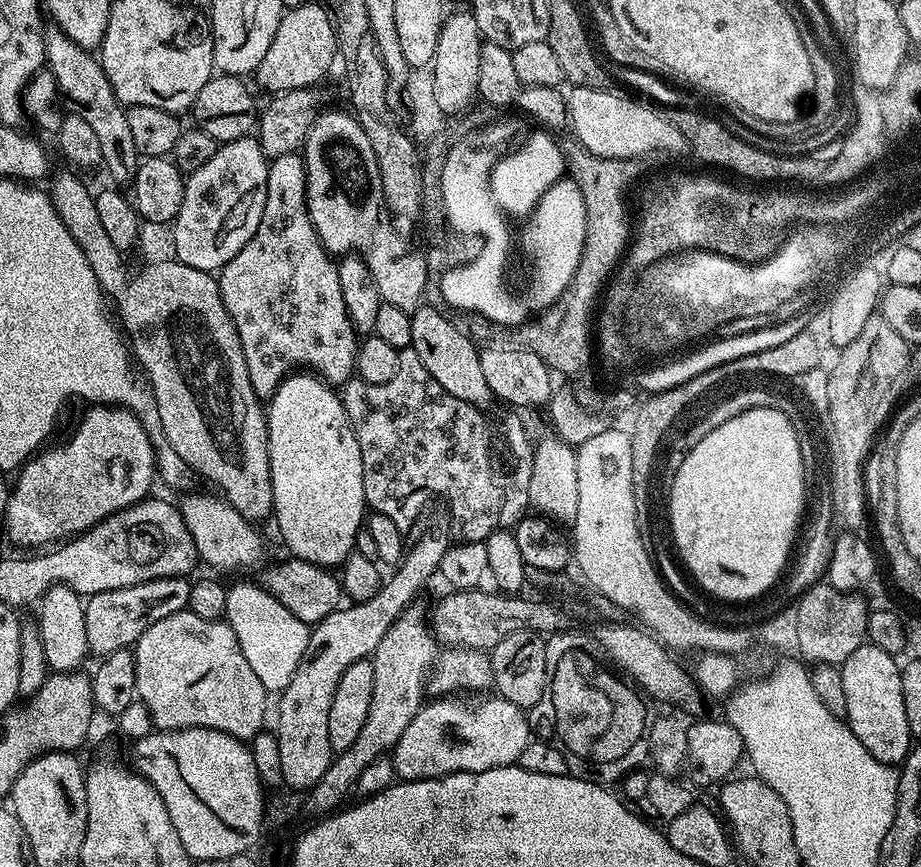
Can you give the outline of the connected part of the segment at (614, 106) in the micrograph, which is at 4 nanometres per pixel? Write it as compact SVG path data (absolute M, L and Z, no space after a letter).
M575 86L569 87L566 92L566 124L570 129L572 127L571 135L579 144L586 146L586 150L590 150L590 154L598 154L602 158L618 158L619 160L626 160L629 162L635 161L635 156L644 156L647 152L676 152L679 148L685 147L684 139L680 131L668 121L667 115L663 111L657 110L655 107L649 106L647 108L644 104L639 104L636 100L631 100L628 96L623 96L620 92L608 92L607 87L602 88L577 88Z

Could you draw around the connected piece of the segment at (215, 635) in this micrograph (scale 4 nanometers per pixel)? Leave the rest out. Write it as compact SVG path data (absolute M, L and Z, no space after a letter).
M187 610L178 614L170 614L170 618L162 618L162 622L154 622L154 626L150 626L150 630L146 630L140 636L134 645L134 651L136 653L136 695L146 706L146 710L150 710L150 718L157 729L169 732L179 728L209 728L250 742L265 727L264 711L268 708L269 693L265 692L262 682L258 682L258 674L250 670L250 662L246 662L246 654L242 654L242 646L238 646L238 638L234 630L224 620L198 618L198 614Z

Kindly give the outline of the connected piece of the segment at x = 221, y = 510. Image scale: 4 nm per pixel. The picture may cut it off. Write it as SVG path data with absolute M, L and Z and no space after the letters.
M188 496L184 501L179 501L178 507L190 534L193 536L194 546L197 547L199 559L212 568L225 568L232 572L235 568L252 568L264 556L264 540L255 523L247 520L227 500L216 496Z

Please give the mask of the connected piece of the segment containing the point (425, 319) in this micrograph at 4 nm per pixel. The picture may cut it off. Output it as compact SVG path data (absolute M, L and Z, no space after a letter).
M421 304L412 318L412 347L418 354L422 366L430 370L430 378L446 390L446 394L454 394L454 398L462 398L462 402L470 402L475 408L487 409L494 397L490 386L486 386L486 378L482 375L481 350L473 345L465 335L454 327L454 322L442 314L439 307Z

